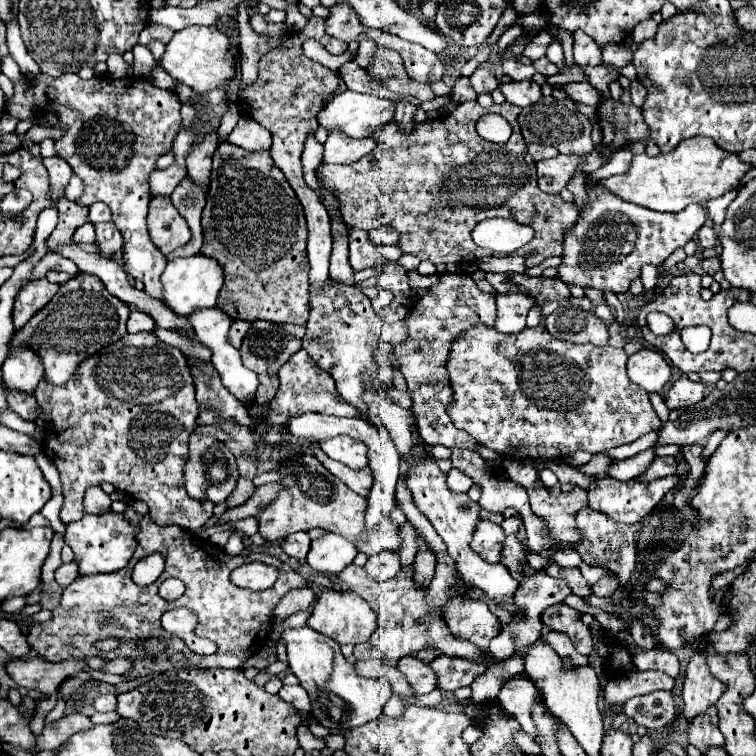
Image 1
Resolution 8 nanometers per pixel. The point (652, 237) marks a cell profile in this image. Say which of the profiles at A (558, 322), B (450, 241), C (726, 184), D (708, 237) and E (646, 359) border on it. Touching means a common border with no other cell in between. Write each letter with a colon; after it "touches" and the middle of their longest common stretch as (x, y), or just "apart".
A: apart
B: touches (565, 234)
C: touches (635, 203)
D: touches (699, 229)
E: apart

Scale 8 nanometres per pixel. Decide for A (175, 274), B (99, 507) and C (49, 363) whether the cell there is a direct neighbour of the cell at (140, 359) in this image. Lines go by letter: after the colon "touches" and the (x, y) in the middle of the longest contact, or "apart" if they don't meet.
A: apart
B: touches (84, 496)
C: touches (82, 362)

